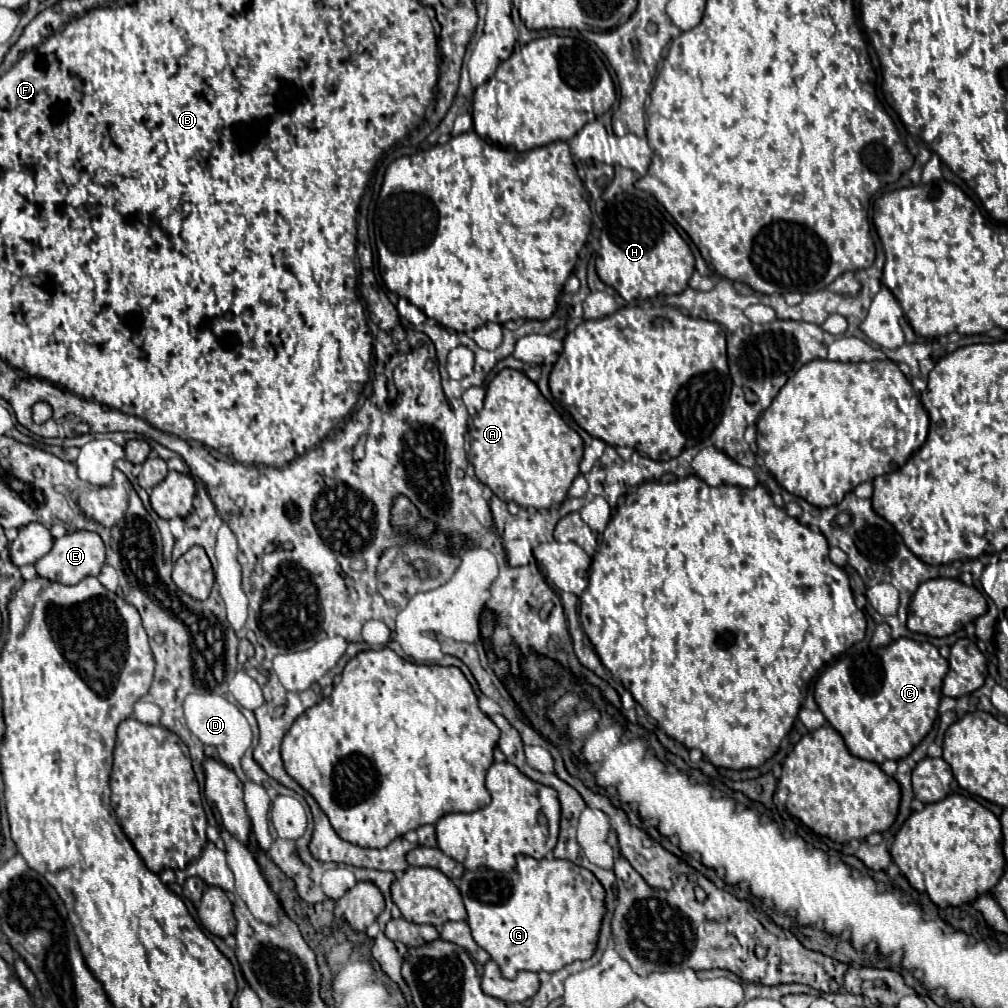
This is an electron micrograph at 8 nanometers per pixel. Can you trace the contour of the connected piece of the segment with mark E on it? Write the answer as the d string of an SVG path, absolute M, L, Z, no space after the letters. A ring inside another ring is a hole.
M72 532L62 538L58 538L52 546L52 550L36 562L36 572L42 578L48 578L52 582L60 584L78 584L86 576L98 576L104 566L104 544L102 538L94 532Z

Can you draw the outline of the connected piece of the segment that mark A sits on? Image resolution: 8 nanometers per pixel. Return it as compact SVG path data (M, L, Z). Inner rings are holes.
M504 368L494 376L494 380L486 388L482 410L472 416L468 434L470 434L468 460L474 466L476 478L504 502L516 502L522 508L536 508L536 510L550 508L552 504L560 504L566 500L572 480L580 474L580 460L584 450L580 434L560 418L554 406L542 396L538 386L518 370Z

